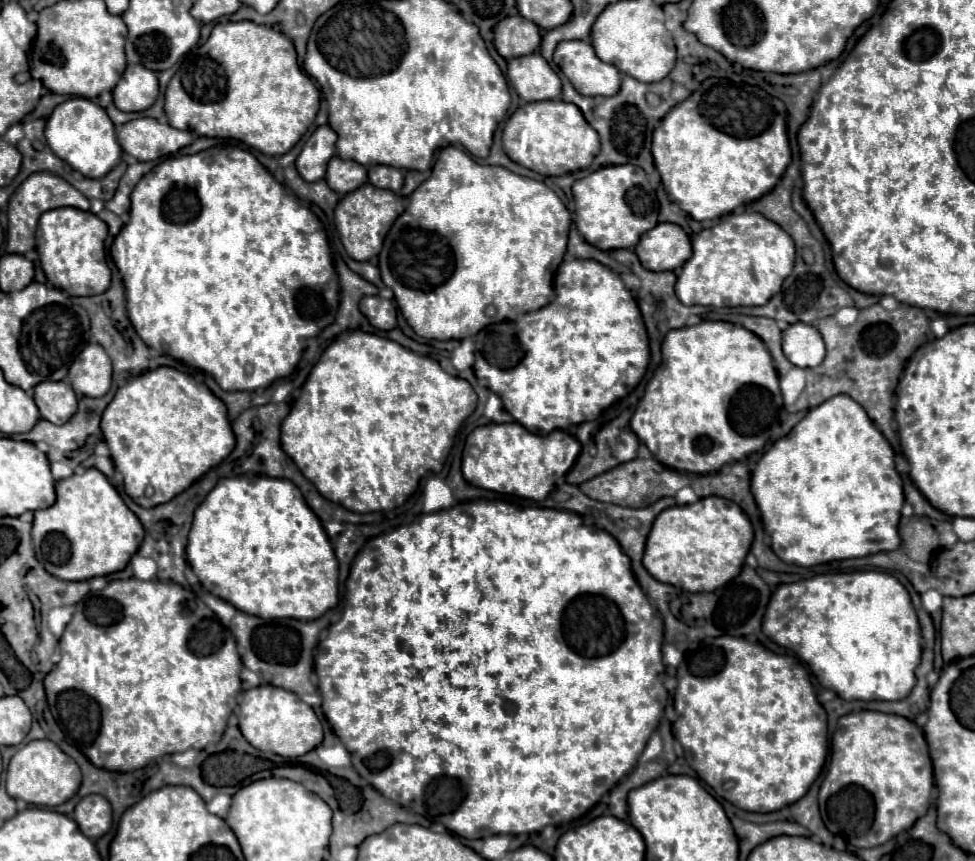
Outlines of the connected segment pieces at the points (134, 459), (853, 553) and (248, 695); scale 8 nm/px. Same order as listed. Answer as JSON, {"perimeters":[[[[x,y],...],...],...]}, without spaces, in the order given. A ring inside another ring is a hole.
{"perimeters":[[[[157,367],[133,377],[125,387],[117,389],[113,401],[103,411],[103,439],[109,445],[115,469],[123,475],[125,493],[141,507],[155,507],[171,501],[189,489],[211,467],[217,467],[235,447],[235,435],[227,419],[225,403],[203,383],[173,367]]],[[[835,395],[813,407],[791,433],[775,441],[751,473],[751,493],[761,511],[771,549],[785,563],[813,567],[893,551],[901,545],[897,525],[903,507],[903,483],[895,469],[893,449],[867,417],[865,409],[849,395]]],[[[259,685],[243,691],[237,707],[237,719],[243,737],[255,749],[271,751],[287,759],[301,757],[323,741],[323,729],[315,711],[307,703],[303,703],[295,693],[275,685]]]]}

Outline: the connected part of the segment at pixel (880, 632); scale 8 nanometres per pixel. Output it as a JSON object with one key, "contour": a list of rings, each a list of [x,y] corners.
{"contour":[[[827,573],[799,583],[779,585],[767,605],[763,633],[777,645],[793,651],[809,665],[825,689],[835,691],[847,701],[899,701],[915,685],[915,669],[921,661],[921,629],[907,589],[889,573]]]}

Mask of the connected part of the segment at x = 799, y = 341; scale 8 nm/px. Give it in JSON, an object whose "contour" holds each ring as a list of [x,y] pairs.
{"contour":[[[793,323],[783,331],[783,353],[797,367],[817,367],[825,359],[821,333],[807,323]]]}

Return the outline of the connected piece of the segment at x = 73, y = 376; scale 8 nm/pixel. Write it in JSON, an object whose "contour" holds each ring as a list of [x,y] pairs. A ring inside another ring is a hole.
{"contour":[[[89,343],[69,367],[67,381],[77,395],[103,397],[111,387],[111,359],[103,347]]]}

